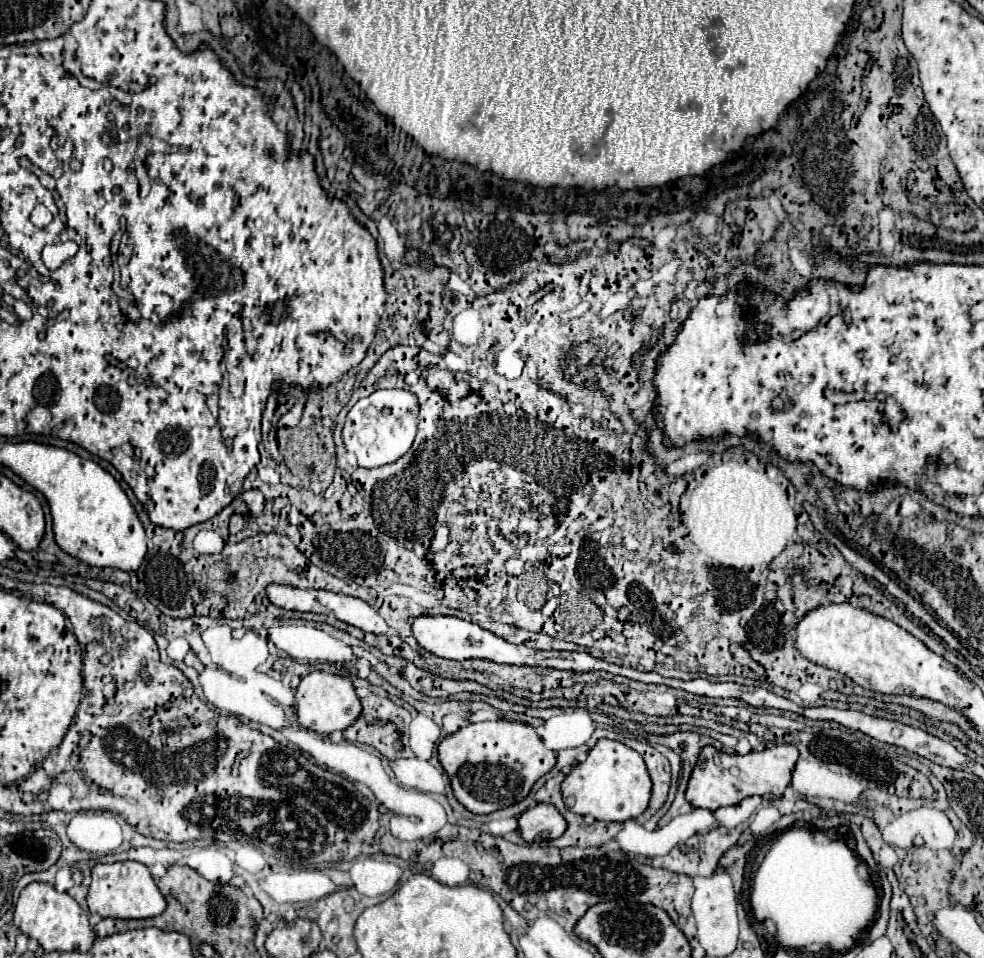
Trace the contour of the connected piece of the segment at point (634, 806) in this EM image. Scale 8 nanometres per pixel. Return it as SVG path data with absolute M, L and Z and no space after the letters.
M599 739L587 753L587 759L577 763L571 773L563 779L561 791L565 805L577 815L591 815L597 821L627 821L639 817L651 799L651 777L647 773L643 757L631 747Z

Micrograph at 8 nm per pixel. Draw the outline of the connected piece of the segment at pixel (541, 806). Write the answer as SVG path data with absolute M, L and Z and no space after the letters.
M537 803L523 811L517 817L519 833L527 843L541 843L549 839L557 839L565 833L565 819L563 815L549 803Z

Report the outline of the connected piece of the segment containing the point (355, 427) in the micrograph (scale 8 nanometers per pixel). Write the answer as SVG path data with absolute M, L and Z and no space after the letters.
M377 389L369 397L363 397L353 405L353 409L349 411L349 415L345 419L341 437L343 437L347 451L351 455L355 455L357 465L371 469L371 467L381 467L381 465L393 463L399 457L403 457L413 445L413 439L417 433L417 423L419 423L419 403L417 403L417 397L409 389Z

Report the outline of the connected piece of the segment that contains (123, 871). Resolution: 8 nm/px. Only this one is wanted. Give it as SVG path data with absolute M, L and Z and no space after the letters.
M125 861L111 865L95 865L91 875L93 881L89 885L89 895L87 895L87 905L91 913L99 913L101 917L113 917L113 919L147 919L161 915L167 907L165 897L161 895L149 869L143 863Z

